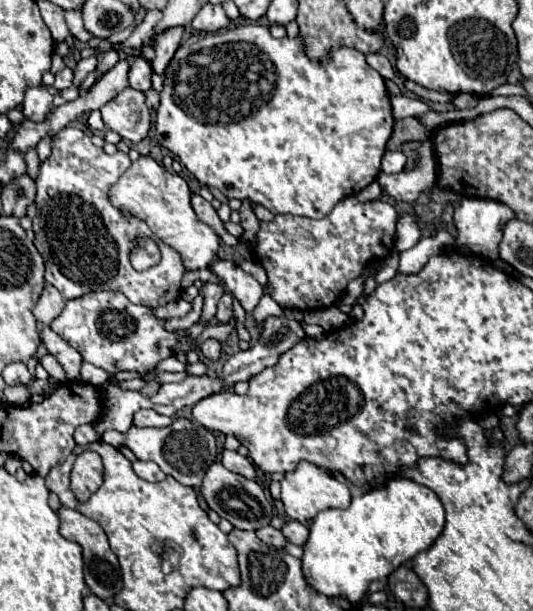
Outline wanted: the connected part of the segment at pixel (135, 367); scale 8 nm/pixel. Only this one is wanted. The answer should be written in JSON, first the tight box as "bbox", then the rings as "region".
{"bbox":[50,293,178,375],"region":[[[88,293],[86,297],[78,297],[72,301],[66,301],[64,311],[50,323],[50,329],[58,333],[70,347],[78,349],[82,359],[108,371],[110,375],[118,371],[148,371],[162,359],[170,357],[174,351],[172,347],[178,345],[178,333],[164,331],[164,321],[156,319],[152,311],[144,305],[134,305],[122,297],[122,293]]]}

